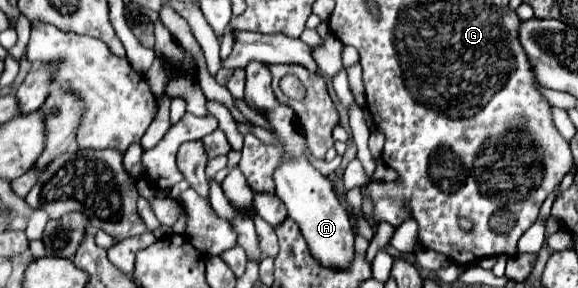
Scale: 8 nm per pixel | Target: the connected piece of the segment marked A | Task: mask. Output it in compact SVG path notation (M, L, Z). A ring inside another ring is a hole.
M250 61L246 65L246 97L244 101L256 109L266 113L268 121L274 125L274 133L284 141L284 163L274 171L274 181L276 181L276 195L280 201L286 205L288 215L298 223L308 249L316 261L320 261L328 269L348 269L354 257L354 234L348 225L348 211L342 205L342 201L336 197L332 183L320 175L304 157L306 141L296 129L296 115L292 113L290 107L282 105L276 101L272 87L270 87L272 75L266 63L260 61Z

